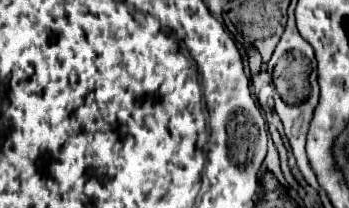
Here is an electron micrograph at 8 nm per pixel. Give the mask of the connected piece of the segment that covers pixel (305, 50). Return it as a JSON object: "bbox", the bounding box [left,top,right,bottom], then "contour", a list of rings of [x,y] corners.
{"bbox":[269,16,319,192],"contour":[[[293,16],[289,18],[285,32],[273,52],[273,58],[269,60],[269,68],[271,68],[271,78],[275,84],[275,92],[277,92],[277,100],[275,100],[275,110],[285,126],[285,134],[291,142],[293,154],[297,158],[297,166],[303,172],[305,180],[319,192],[319,182],[317,176],[309,164],[309,158],[305,154],[305,142],[307,142],[307,130],[309,124],[313,120],[313,112],[317,108],[319,102],[319,84],[317,84],[317,60],[313,54],[311,44],[297,32],[295,28],[295,20]]]}

